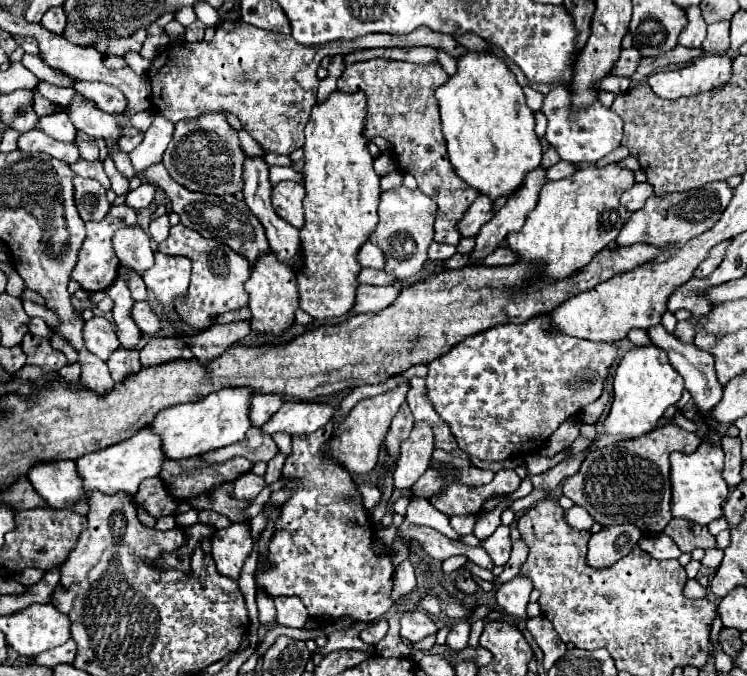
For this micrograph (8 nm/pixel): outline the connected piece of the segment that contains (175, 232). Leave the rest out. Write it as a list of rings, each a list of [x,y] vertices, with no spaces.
[[[177,224],[171,228],[169,238],[159,244],[159,252],[171,254],[171,256],[187,256],[193,264],[187,296],[179,296],[179,300],[175,300],[175,312],[183,322],[187,320],[191,328],[207,330],[213,324],[211,320],[215,320],[219,314],[247,306],[249,296],[243,284],[251,276],[251,266],[243,256],[227,248],[223,242],[207,240],[201,234],[185,228],[183,224]]]

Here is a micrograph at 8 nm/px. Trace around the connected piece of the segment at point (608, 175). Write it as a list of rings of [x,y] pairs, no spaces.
[[[607,164],[603,168],[587,166],[575,170],[573,176],[563,180],[547,180],[539,192],[535,210],[525,220],[525,226],[507,236],[509,248],[515,250],[521,260],[541,262],[545,268],[543,278],[533,280],[525,288],[533,292],[567,278],[587,266],[597,252],[615,242],[619,228],[629,220],[629,210],[621,206],[619,198],[633,184],[633,170],[621,164]]]

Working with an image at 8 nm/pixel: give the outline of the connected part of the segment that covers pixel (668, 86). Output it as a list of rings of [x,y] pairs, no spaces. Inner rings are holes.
[[[701,56],[685,68],[655,72],[649,76],[647,82],[659,98],[675,100],[681,96],[695,96],[699,92],[711,92],[715,88],[721,88],[721,84],[727,84],[729,78],[731,78],[731,58],[729,56]]]

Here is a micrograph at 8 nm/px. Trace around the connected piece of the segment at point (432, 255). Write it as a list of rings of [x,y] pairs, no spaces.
[[[433,242],[433,244],[429,246],[429,250],[427,250],[427,258],[429,258],[429,260],[443,262],[443,260],[451,258],[455,252],[457,252],[457,248],[455,248],[455,246],[449,246],[449,244],[437,244],[437,242]]]

